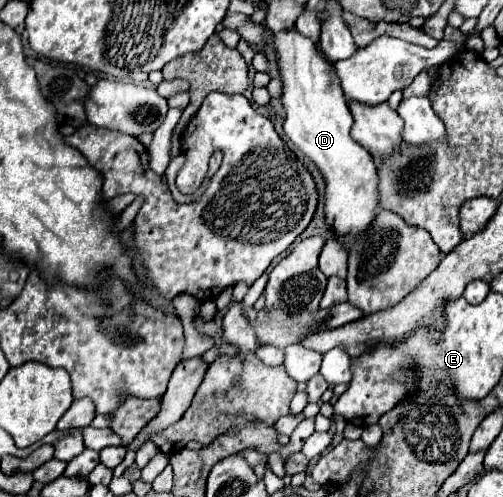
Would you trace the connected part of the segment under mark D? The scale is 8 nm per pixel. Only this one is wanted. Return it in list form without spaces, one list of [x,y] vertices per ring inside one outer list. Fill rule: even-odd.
[[[290,28],[272,34],[270,44],[276,50],[282,82],[280,100],[286,110],[284,134],[322,172],[326,180],[326,220],[328,224],[332,222],[332,230],[348,248],[350,240],[368,228],[368,224],[372,224],[372,216],[378,212],[376,164],[370,152],[350,136],[352,114],[346,96],[334,74],[334,64],[320,54],[316,42],[302,36],[296,28]]]

